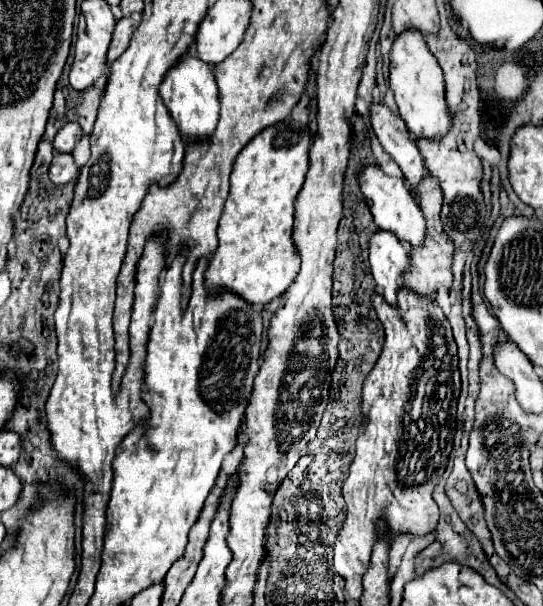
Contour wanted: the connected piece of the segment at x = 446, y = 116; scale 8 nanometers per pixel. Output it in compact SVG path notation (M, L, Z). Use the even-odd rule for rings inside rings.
M406 30L404 36L400 34L396 38L390 52L388 86L394 92L400 118L406 122L408 130L416 138L442 140L448 134L448 126L454 124L454 116L446 102L444 74L440 64L436 64L436 58L430 54L424 36L418 30Z

